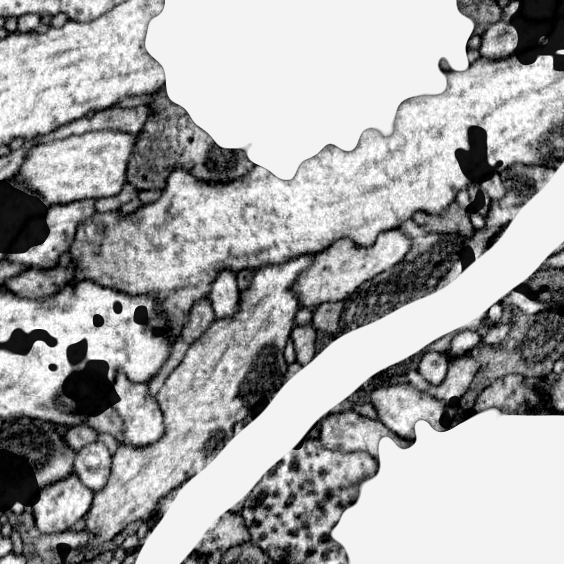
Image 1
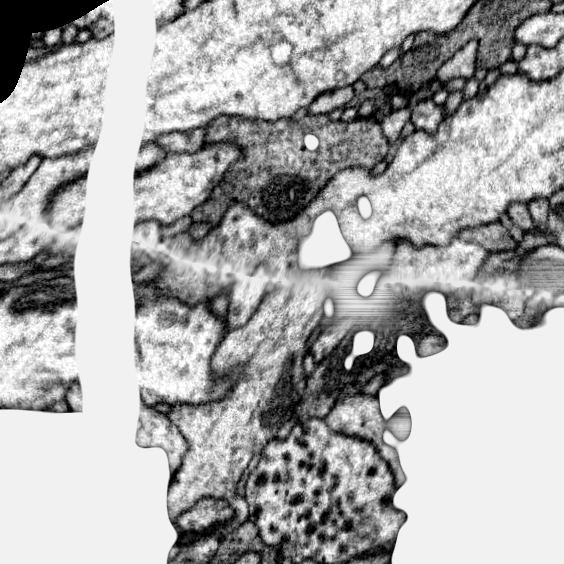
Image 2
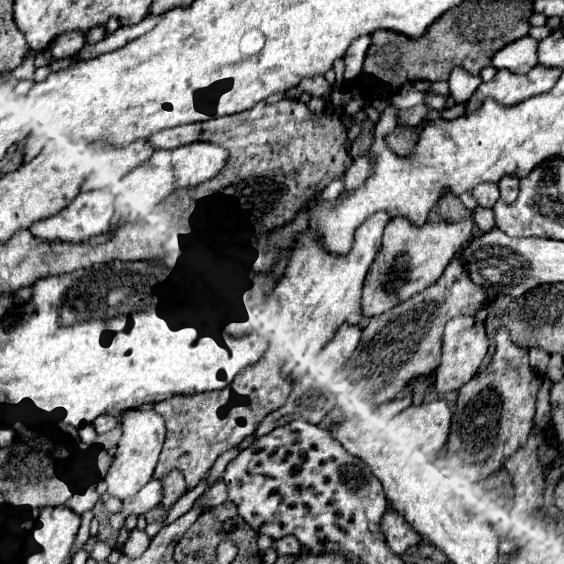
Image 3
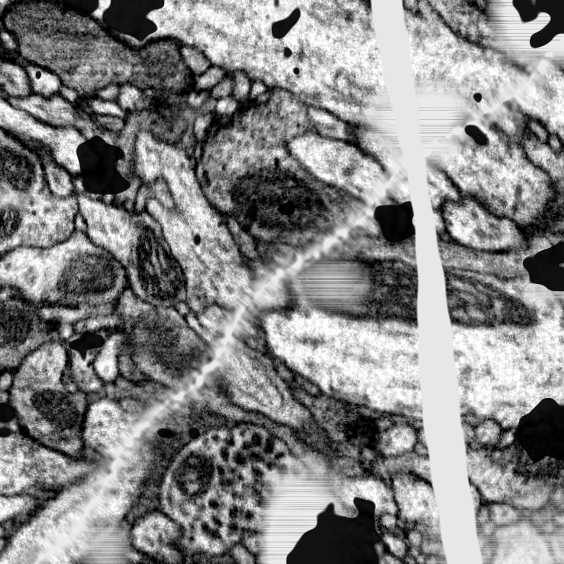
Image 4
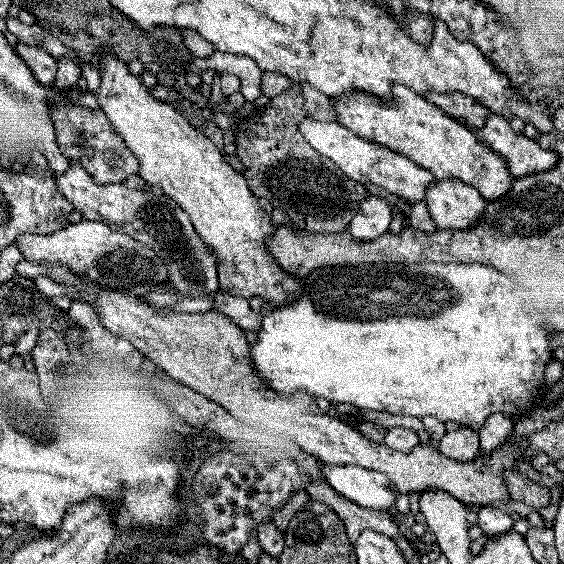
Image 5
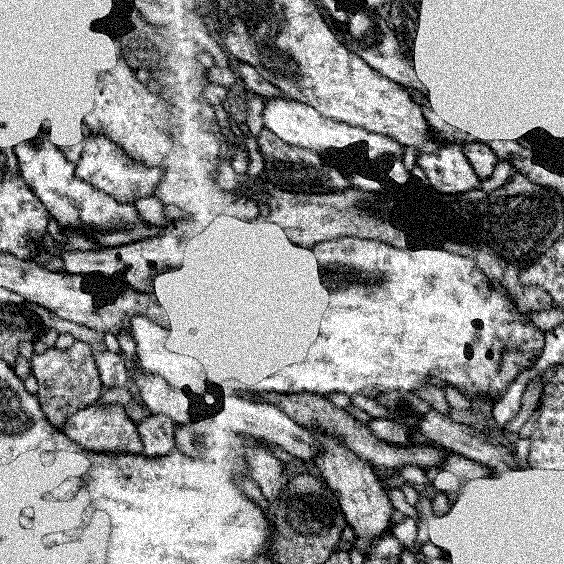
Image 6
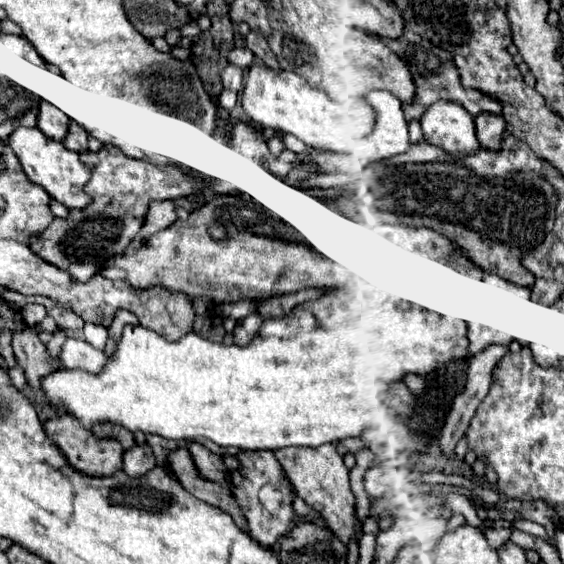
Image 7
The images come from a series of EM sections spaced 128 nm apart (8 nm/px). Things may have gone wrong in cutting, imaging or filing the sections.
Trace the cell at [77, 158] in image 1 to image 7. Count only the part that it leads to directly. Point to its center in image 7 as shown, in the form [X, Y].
[284, 101]

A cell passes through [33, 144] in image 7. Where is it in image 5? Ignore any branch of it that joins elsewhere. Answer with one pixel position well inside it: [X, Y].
[156, 221]

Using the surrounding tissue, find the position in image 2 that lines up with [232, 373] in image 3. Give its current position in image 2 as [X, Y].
[239, 380]

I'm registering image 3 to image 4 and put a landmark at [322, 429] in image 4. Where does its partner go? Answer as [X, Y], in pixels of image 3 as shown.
[222, 425]

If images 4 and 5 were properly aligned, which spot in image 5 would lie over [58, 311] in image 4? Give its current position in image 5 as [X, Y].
[71, 292]

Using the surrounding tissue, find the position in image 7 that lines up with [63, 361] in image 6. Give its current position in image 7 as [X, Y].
[53, 358]

